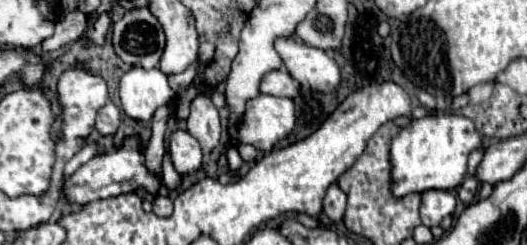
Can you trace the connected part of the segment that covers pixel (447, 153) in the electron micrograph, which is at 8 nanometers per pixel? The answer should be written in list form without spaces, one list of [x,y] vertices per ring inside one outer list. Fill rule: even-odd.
[[[426,115],[412,121],[412,125],[398,131],[390,145],[392,195],[400,199],[408,193],[424,193],[428,189],[456,189],[466,177],[472,149],[482,149],[482,135],[464,115]]]

